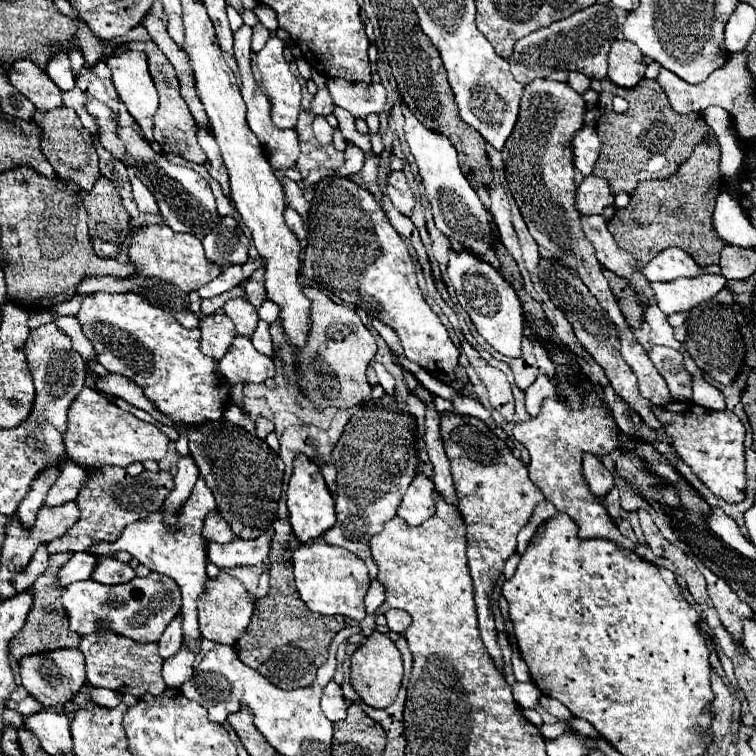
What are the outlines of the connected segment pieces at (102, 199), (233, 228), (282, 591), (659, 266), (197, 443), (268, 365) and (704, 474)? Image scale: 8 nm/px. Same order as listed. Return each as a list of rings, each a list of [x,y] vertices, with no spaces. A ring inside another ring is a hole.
[[[99,177],[93,189],[83,197],[87,209],[89,237],[99,257],[117,257],[129,233],[129,213],[123,207],[115,185]]]
[[[221,217],[221,221],[211,229],[203,239],[205,255],[209,261],[219,267],[225,265],[241,265],[247,261],[249,239],[241,231],[235,217]]]
[[[271,553],[269,577],[269,593],[257,599],[251,623],[247,631],[237,639],[235,651],[245,665],[257,669],[281,689],[309,687],[315,679],[317,667],[327,659],[327,647],[331,639],[345,627],[345,621],[339,615],[323,617],[309,611],[295,589],[293,567],[277,553]]]
[[[669,247],[649,261],[643,275],[647,275],[649,281],[671,283],[677,277],[699,277],[703,275],[703,267],[699,267],[685,251]]]
[[[227,421],[219,423],[203,423],[203,427],[195,427],[195,431],[187,431],[189,439],[189,451],[191,457],[195,459],[195,465],[199,467],[203,479],[209,483],[215,501],[219,505],[219,511],[223,519],[231,525],[233,533],[239,535],[241,539],[255,539],[265,533],[267,527],[273,525],[277,519],[277,501],[281,495],[281,485],[283,485],[283,461],[281,457],[257,435],[245,431],[243,427],[235,427]]]
[[[237,335],[221,359],[221,371],[231,383],[263,383],[267,377],[275,377],[273,359],[259,353],[249,337]]]
[[[671,401],[667,405],[653,405],[657,419],[663,423],[665,435],[671,439],[671,447],[675,455],[691,467],[691,471],[711,489],[713,495],[725,499],[727,503],[739,503],[745,497],[745,453],[743,453],[743,439],[745,427],[741,419],[727,409],[705,409],[695,405],[693,401]]]

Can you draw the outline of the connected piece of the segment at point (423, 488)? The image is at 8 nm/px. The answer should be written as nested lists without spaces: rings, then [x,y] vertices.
[[[419,473],[413,483],[409,485],[407,493],[403,495],[403,501],[397,509],[397,515],[405,519],[409,525],[421,525],[429,517],[435,515],[435,503],[431,499],[431,493],[435,491],[435,485],[429,477]]]

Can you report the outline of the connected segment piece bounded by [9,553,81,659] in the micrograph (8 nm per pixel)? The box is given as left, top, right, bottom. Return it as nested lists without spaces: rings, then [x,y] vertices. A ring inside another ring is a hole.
[[[61,553],[61,555],[51,555],[49,557],[49,567],[47,571],[33,583],[31,593],[33,593],[33,607],[25,619],[23,629],[19,631],[19,635],[15,635],[15,639],[11,639],[9,649],[15,655],[15,659],[21,659],[23,655],[31,655],[31,653],[39,653],[39,651],[51,651],[51,649],[61,649],[61,647],[79,647],[81,635],[75,635],[73,631],[69,631],[67,627],[67,613],[63,611],[63,603],[61,603],[61,593],[63,587],[57,585],[57,573],[61,571],[61,567],[71,559],[73,553]]]

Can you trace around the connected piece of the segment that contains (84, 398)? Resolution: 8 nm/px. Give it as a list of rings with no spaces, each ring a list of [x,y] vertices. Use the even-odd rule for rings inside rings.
[[[83,387],[83,391],[73,399],[69,407],[67,431],[63,433],[63,443],[67,457],[85,467],[101,467],[101,465],[119,465],[127,467],[133,461],[159,461],[167,451],[167,435],[163,435],[155,425],[137,419],[131,413],[119,411],[115,403],[107,397],[99,395],[95,389]]]

